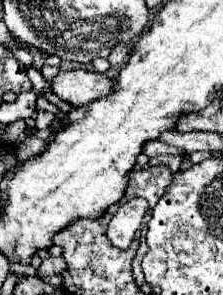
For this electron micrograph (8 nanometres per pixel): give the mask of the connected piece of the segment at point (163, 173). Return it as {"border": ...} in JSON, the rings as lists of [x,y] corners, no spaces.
{"border":[[[164,165],[152,169],[134,169],[124,199],[142,197],[150,203],[150,207],[154,207],[164,195],[166,185],[170,185],[170,181],[172,181],[172,171]]]}

